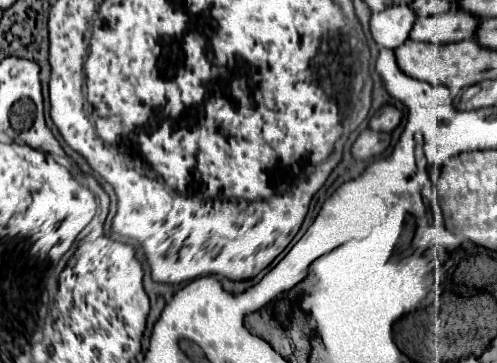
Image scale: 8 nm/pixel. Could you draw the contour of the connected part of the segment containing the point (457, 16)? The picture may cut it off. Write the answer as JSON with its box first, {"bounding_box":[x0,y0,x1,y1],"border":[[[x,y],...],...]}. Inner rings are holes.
{"bounding_box":[410,10,480,44],"border":[[[448,10],[444,14],[434,14],[428,18],[418,18],[410,38],[432,44],[448,44],[474,38],[476,28],[480,26],[480,18],[466,14],[464,10]]]}

